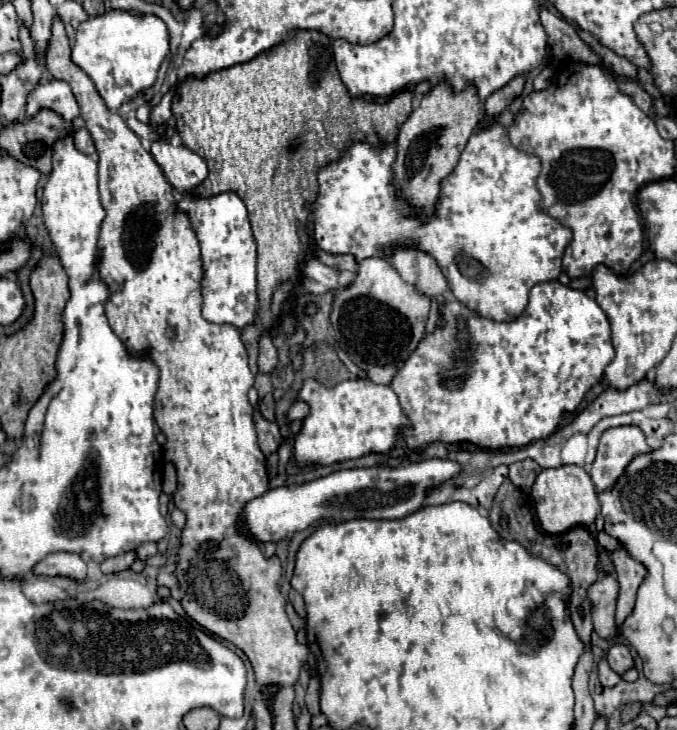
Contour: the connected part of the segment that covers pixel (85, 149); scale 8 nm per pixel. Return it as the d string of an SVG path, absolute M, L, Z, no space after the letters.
M80 127L76 133L74 133L74 147L84 153L84 155L96 155L96 147L94 147L94 141L88 133L86 127Z

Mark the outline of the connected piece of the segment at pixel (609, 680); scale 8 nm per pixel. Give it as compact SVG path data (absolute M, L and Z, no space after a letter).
M602 657L602 659L598 661L598 675L600 675L600 683L602 683L604 687L612 687L612 685L616 685L616 683L622 679L616 671L610 669L606 657Z

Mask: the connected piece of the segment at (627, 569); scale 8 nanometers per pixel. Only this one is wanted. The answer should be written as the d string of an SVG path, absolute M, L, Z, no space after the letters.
M616 549L612 553L614 569L616 569L616 579L620 583L620 595L618 595L618 609L616 609L616 623L618 627L624 623L624 619L632 613L634 601L636 601L636 591L646 577L646 567L632 559L624 549Z

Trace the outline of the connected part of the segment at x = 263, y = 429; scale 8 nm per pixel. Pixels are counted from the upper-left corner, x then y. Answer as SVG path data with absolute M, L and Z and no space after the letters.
M252 387L248 391L248 399L254 407L254 425L256 425L256 433L258 433L258 445L262 449L262 453L268 457L270 453L276 453L278 447L284 443L284 437L280 433L280 427L276 421L268 421L264 419L264 415L258 409L258 393Z

